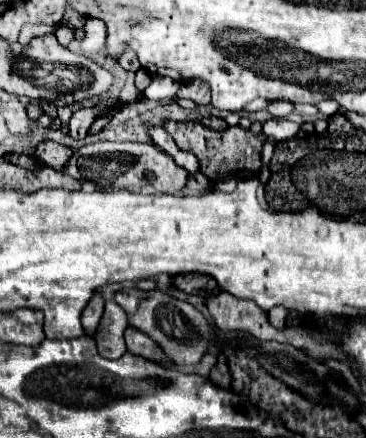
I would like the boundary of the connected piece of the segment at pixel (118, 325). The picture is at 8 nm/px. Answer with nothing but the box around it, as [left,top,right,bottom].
[95,300,127,358]

